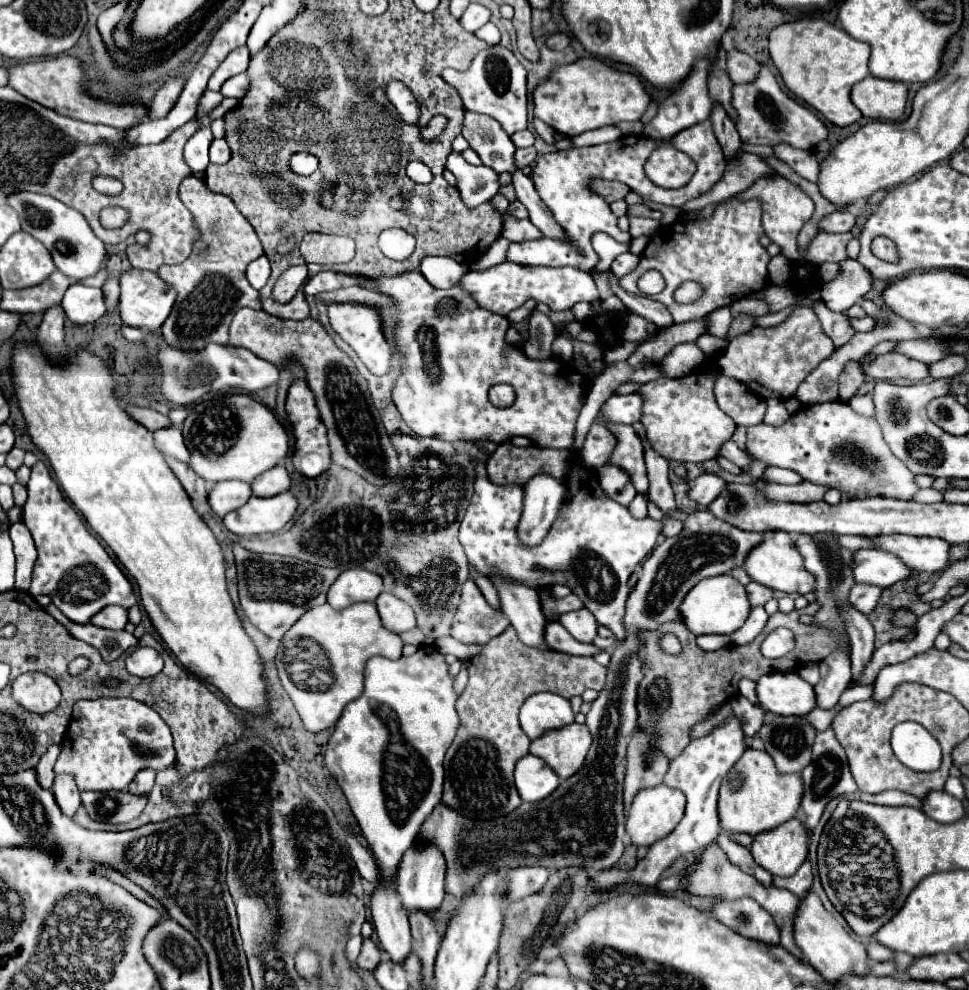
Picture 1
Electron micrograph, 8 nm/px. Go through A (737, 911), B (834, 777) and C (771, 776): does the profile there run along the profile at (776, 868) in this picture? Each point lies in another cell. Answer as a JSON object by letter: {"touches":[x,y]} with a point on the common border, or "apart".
{"A":"apart","B":{"touches":[805,824]},"C":{"touches":[778,826]}}

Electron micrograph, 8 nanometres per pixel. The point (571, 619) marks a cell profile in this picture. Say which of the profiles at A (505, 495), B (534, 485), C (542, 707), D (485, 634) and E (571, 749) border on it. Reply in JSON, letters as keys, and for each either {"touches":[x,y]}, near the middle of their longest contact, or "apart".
{"A":{"touches":[592,614]},"B":"apart","C":"apart","D":"apart","E":"apart"}

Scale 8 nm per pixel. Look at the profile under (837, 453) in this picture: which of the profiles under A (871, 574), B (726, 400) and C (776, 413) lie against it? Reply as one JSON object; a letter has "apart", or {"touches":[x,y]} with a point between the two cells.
{"A":"apart","B":{"touches":[754,424]},"C":{"touches":[777,425]}}

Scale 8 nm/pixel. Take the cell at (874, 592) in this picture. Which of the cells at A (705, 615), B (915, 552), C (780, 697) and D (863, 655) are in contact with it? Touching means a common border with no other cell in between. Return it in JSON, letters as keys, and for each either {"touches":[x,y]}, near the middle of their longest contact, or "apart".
{"A":"apart","B":"apart","C":"apart","D":{"touches":[858,610]}}

